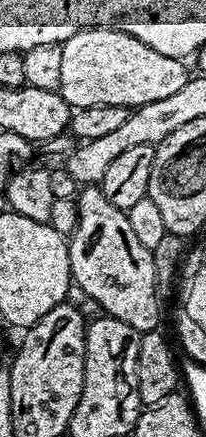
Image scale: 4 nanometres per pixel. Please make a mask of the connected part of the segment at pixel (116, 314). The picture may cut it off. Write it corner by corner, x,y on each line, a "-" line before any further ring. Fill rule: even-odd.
83,186
76,202
78,224
68,239
72,282
85,289
95,301
100,301
103,312
109,318
124,321
124,325
132,325
132,329
139,333
159,330
162,311
158,308
160,298
152,251
140,245
126,213
116,209
116,205
104,197
101,186

